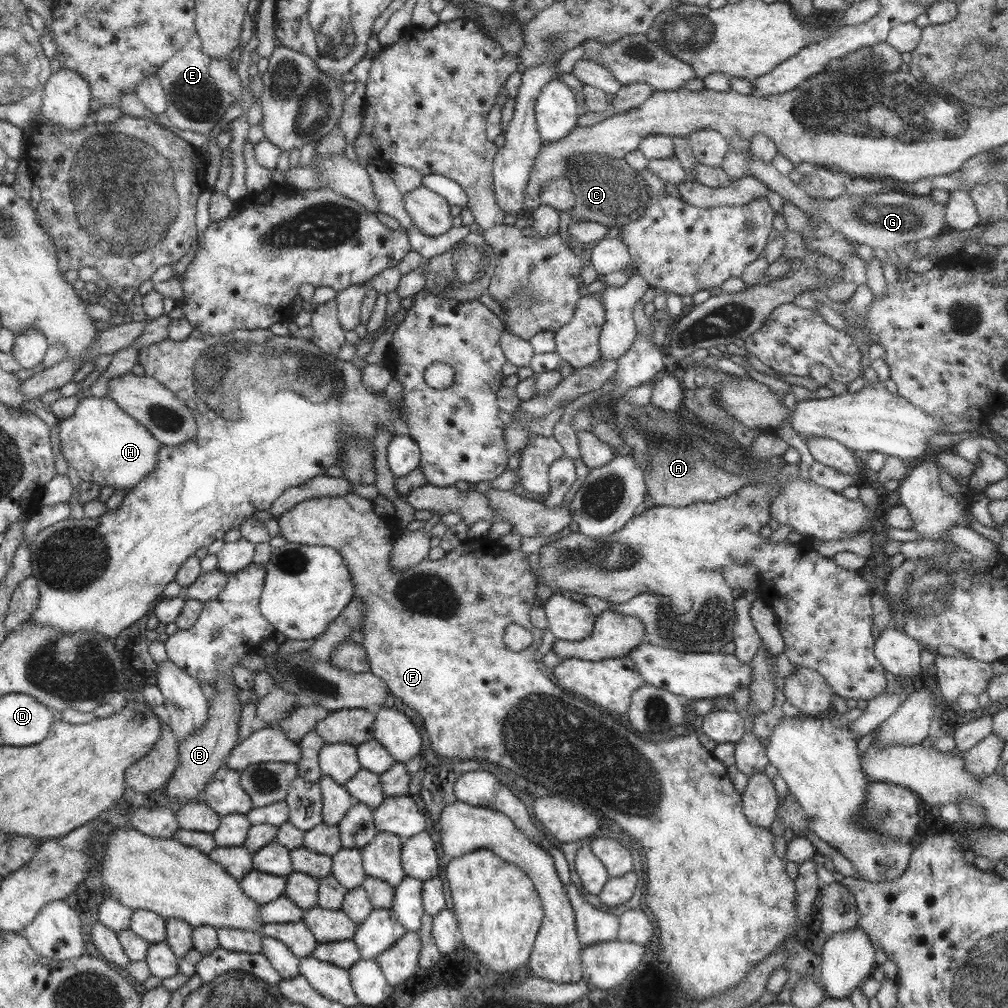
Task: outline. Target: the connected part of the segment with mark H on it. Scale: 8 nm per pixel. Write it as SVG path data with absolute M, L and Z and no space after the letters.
M85 397L79 401L74 415L60 422L56 436L61 440L63 454L67 464L77 470L79 477L101 487L113 486L129 493L133 487L147 478L158 466L159 439L145 425L139 423L129 413L123 411L111 397Z

